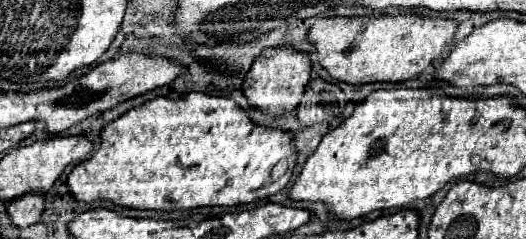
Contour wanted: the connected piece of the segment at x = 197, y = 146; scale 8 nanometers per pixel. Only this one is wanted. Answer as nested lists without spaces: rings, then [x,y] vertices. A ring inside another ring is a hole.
[[[192,91],[192,93],[186,93],[186,95],[180,95],[178,99],[172,99],[172,97],[154,97],[138,107],[132,107],[128,109],[124,115],[120,115],[116,121],[104,125],[102,129],[102,143],[98,147],[98,151],[84,159],[82,163],[78,163],[72,173],[68,175],[68,187],[70,187],[70,193],[74,195],[74,199],[78,199],[80,203],[92,203],[96,199],[104,199],[104,201],[110,201],[114,205],[122,205],[122,207],[132,207],[132,209],[164,209],[164,211],[170,211],[170,209],[192,209],[192,207],[206,207],[206,205],[226,205],[226,207],[232,207],[232,205],[238,205],[238,203],[250,203],[250,201],[256,201],[256,199],[266,199],[270,195],[276,195],[280,193],[286,183],[290,179],[272,179],[272,169],[282,161],[282,159],[288,159],[288,177],[292,175],[292,169],[296,165],[296,159],[298,159],[298,149],[296,149],[296,139],[290,131],[282,131],[282,129],[270,129],[270,127],[264,127],[264,125],[258,125],[254,123],[248,113],[238,107],[232,99],[228,97],[222,97],[222,95],[206,95],[206,93],[198,93],[198,91]]]

